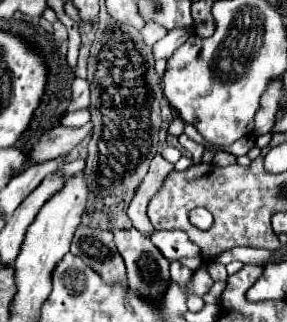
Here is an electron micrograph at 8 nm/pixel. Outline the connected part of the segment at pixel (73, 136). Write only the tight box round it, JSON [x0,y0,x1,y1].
[30,121,92,163]

